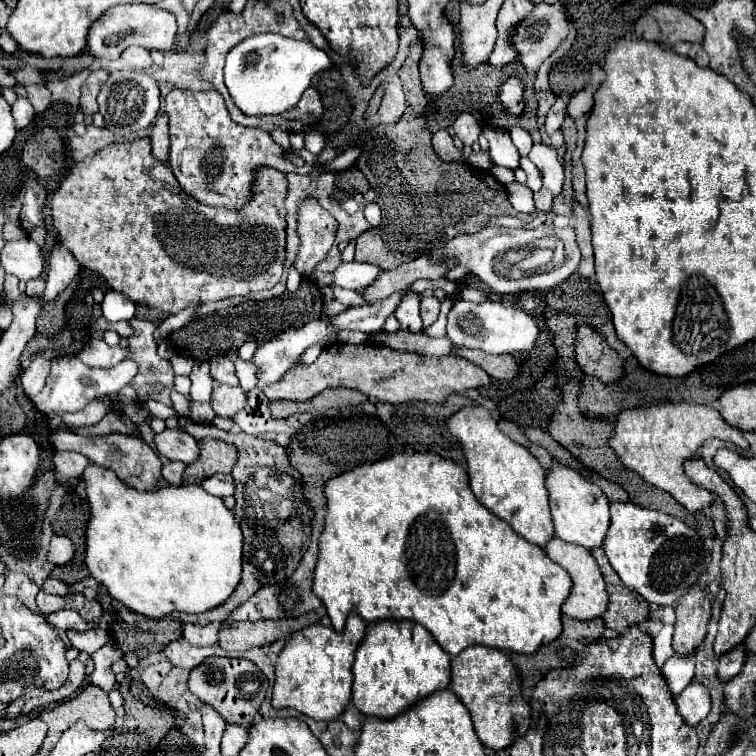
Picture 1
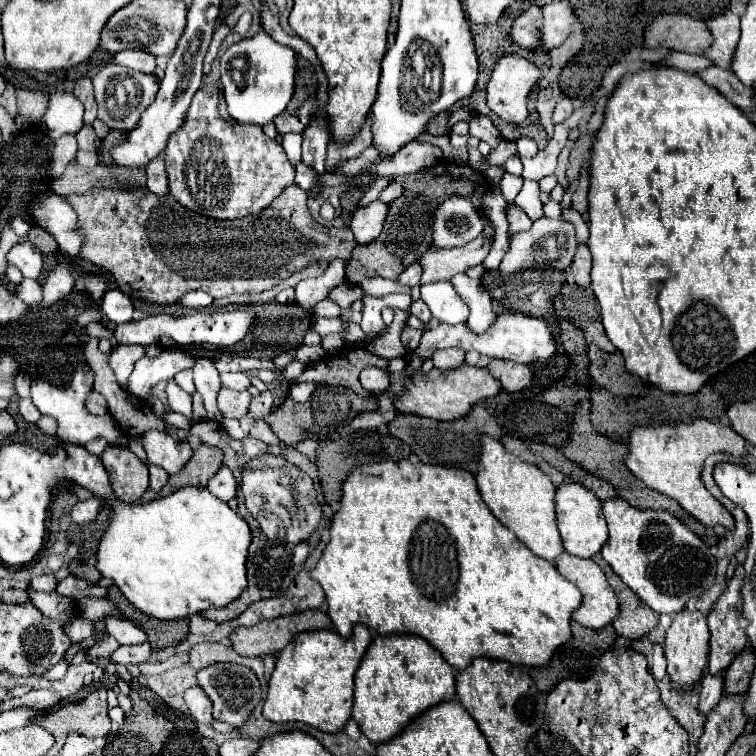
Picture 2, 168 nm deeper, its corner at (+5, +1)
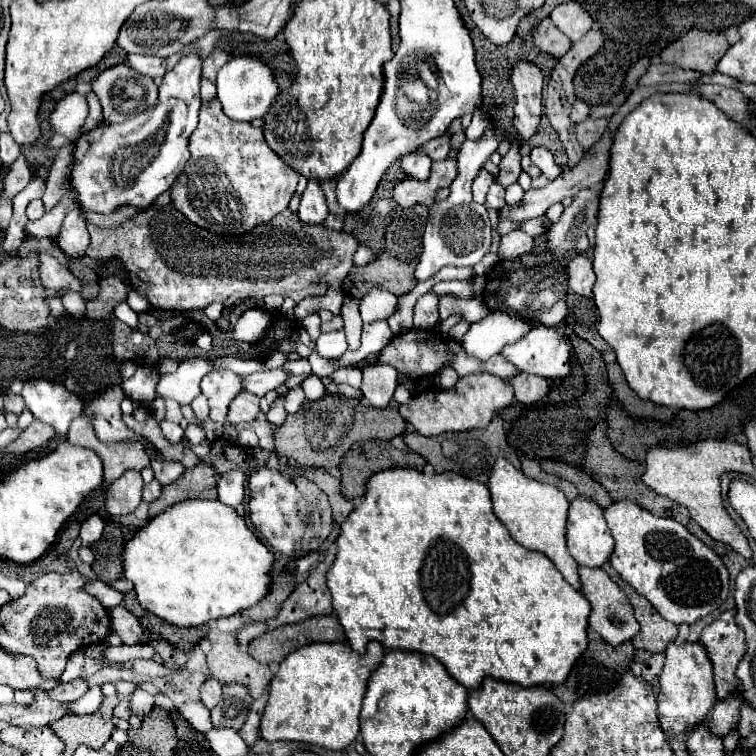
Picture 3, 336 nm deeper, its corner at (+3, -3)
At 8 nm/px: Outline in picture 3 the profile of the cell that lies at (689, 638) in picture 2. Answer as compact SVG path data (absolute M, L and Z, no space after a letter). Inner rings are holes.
M675 642L667 646L665 650L665 666L659 676L659 700L657 700L657 718L659 726L665 732L667 738L675 738L679 734L689 732L697 724L703 724L709 710L715 706L715 684L713 684L713 666L709 662L709 656L705 648L695 642L685 642L683 646L677 646Z

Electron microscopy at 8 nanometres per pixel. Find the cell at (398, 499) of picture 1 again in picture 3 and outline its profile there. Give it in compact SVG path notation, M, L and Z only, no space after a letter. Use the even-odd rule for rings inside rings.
M391 468L377 472L367 482L367 492L363 502L347 516L347 520L341 524L341 536L337 538L337 558L333 562L333 568L327 572L327 586L333 596L333 608L339 616L339 622L345 628L345 634L349 638L349 644L357 652L365 652L369 640L381 642L387 650L409 650L409 652L421 652L429 656L437 656L437 660L447 668L447 672L465 688L477 690L485 676L513 682L519 686L543 686L543 684L565 684L573 664L577 658L587 650L587 618L591 612L589 600L573 590L561 572L551 564L545 554L533 552L517 544L507 528L501 524L501 520L493 514L491 508L491 494L489 488L481 482L475 482L471 478L465 478L461 474L445 472L445 474L423 474L419 470L411 468Z

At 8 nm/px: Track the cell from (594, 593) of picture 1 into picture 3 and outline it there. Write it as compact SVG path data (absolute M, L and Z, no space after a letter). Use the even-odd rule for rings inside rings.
M579 568L581 584L583 584L583 594L591 602L591 616L589 616L589 626L609 644L619 646L627 640L633 640L639 634L639 622L633 616L633 606L629 604L625 592L601 570L601 568Z

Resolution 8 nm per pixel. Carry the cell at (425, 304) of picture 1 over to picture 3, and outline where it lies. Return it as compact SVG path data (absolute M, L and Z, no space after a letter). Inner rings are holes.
M427 292L415 304L415 328L433 330L437 322L439 322L439 296L435 292Z

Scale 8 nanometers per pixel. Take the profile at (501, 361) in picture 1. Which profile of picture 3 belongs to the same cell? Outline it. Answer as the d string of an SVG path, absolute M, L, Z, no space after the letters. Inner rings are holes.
M517 374L515 378L509 380L513 390L515 390L515 398L523 404L535 404L539 402L543 396L549 394L549 382L541 376L533 376L533 374Z

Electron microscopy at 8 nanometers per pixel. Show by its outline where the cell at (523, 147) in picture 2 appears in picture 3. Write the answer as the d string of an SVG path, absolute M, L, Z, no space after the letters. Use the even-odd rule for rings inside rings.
M543 146L531 150L531 160L541 168L541 172L543 172L549 180L555 180L555 178L561 174L561 168L555 164L553 154L551 154L547 148L543 148Z

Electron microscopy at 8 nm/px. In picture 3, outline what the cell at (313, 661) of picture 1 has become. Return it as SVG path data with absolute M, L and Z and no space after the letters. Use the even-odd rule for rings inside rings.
M333 642L333 644L309 644L305 648L297 648L297 652L291 652L279 666L279 672L271 680L269 688L269 700L261 718L259 734L267 742L277 740L293 740L293 742L307 742L315 744L327 750L345 750L351 742L355 742L359 734L359 712L361 702L367 692L367 680L371 672L383 662L385 648L377 642L367 644L367 652L359 654L345 642Z

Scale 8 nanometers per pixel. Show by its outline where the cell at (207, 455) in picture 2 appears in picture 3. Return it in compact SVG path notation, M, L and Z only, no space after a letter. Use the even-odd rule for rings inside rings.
M185 470L179 480L175 480L169 486L163 486L161 496L149 504L149 518L155 518L157 514L165 512L169 506L183 502L183 500L195 500L195 498L217 498L215 488L215 476L211 472L203 476L193 476L193 470Z

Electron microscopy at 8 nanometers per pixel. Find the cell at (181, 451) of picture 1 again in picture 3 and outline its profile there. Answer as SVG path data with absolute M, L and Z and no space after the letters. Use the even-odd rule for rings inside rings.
M151 458L151 468L155 472L155 478L161 482L161 486L175 482L185 472L185 468L179 462L157 462L155 458Z

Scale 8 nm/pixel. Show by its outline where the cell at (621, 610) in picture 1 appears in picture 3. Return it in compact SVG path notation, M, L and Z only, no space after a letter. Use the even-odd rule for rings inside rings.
M605 562L601 568L627 592L629 602L631 602L631 606L635 608L635 618L637 618L637 622L641 624L641 632L639 632L639 636L635 636L633 646L635 646L637 650L643 648L643 650L653 652L653 654L659 652L659 650L665 650L665 646L677 638L679 628L677 628L675 624L667 622L637 590L633 590L633 588L613 570L613 566L611 566L609 562Z

